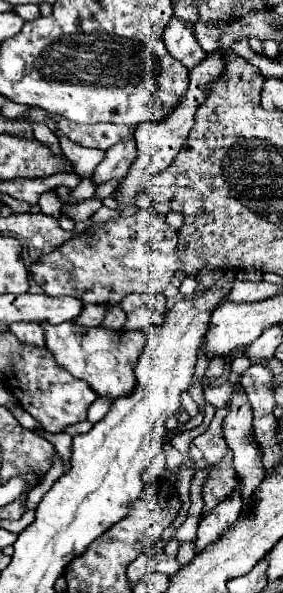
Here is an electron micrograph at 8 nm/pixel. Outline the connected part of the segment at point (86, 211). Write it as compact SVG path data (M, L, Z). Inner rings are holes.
M89 198L89 200L83 200L83 202L75 204L75 206L65 206L63 210L65 210L65 214L67 214L71 220L75 220L75 222L85 222L85 220L89 220L99 208L101 208L101 202L95 200L95 198Z

